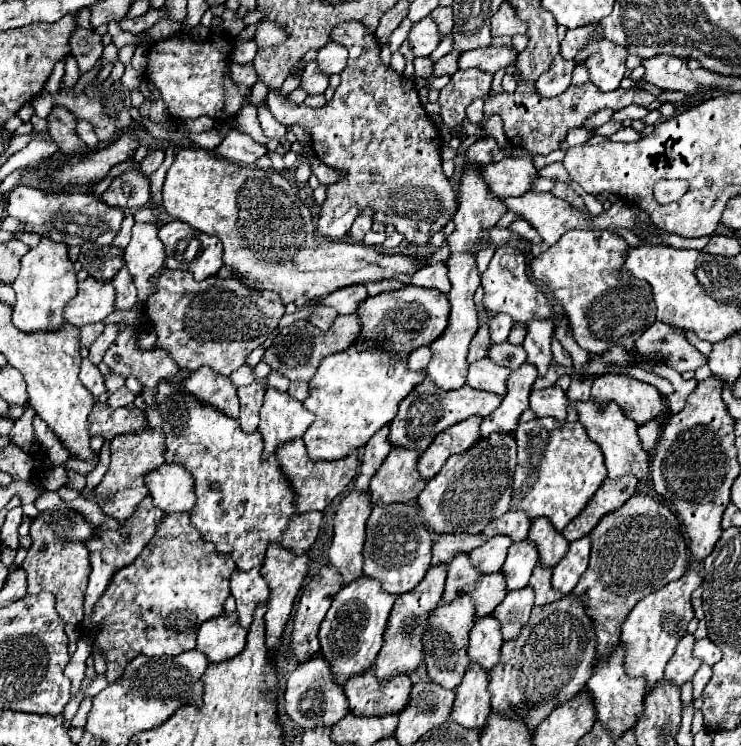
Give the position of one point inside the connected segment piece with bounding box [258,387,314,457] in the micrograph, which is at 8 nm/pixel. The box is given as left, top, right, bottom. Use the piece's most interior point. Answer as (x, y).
(281, 418)

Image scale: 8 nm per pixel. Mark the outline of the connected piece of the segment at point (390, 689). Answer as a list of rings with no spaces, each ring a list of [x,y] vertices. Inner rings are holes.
[[[374,669],[366,677],[354,677],[346,685],[350,713],[358,717],[382,717],[402,713],[410,699],[410,677],[392,677],[388,683],[380,683],[374,677]]]

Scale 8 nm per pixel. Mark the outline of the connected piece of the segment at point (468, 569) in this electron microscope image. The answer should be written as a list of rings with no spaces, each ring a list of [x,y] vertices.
[[[468,555],[454,557],[454,561],[450,561],[448,565],[448,579],[446,579],[442,601],[450,603],[458,595],[470,595],[476,609],[474,617],[476,619],[486,617],[498,607],[498,603],[504,601],[508,593],[506,583],[500,579],[502,579],[502,573],[492,573],[492,575],[478,573],[478,569],[470,565]]]

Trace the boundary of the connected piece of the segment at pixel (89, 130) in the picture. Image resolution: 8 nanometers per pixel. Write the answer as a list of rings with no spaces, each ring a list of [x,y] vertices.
[[[78,119],[78,125],[76,125],[76,135],[78,139],[90,149],[94,151],[98,147],[98,139],[96,139],[96,133],[94,133],[94,127],[88,123],[88,121],[82,121]]]

